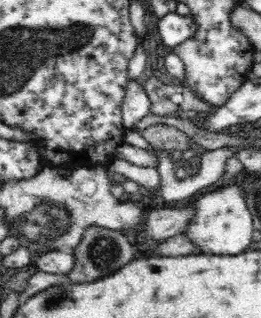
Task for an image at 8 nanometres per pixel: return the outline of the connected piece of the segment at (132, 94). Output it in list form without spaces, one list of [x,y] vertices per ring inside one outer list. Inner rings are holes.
[[[129,79],[126,84],[126,92],[124,92],[124,100],[122,100],[122,117],[123,126],[130,129],[134,128],[136,122],[150,113],[150,99],[148,98],[146,89],[140,79]]]

